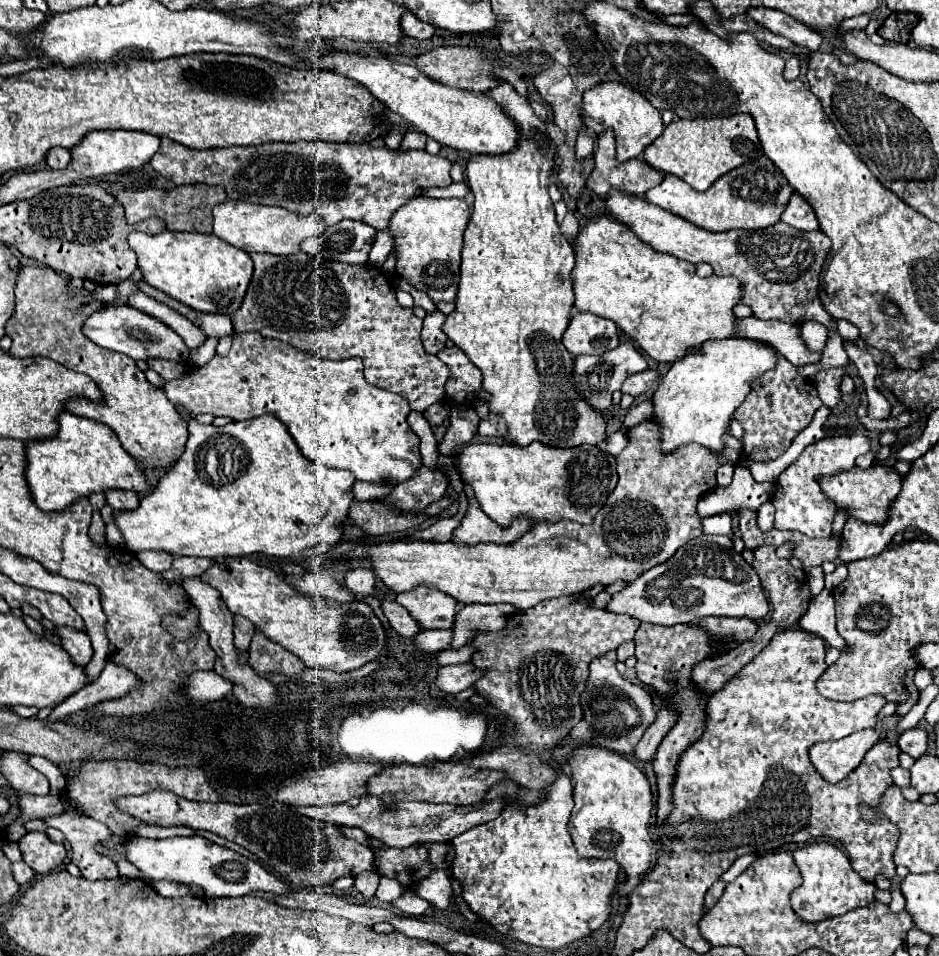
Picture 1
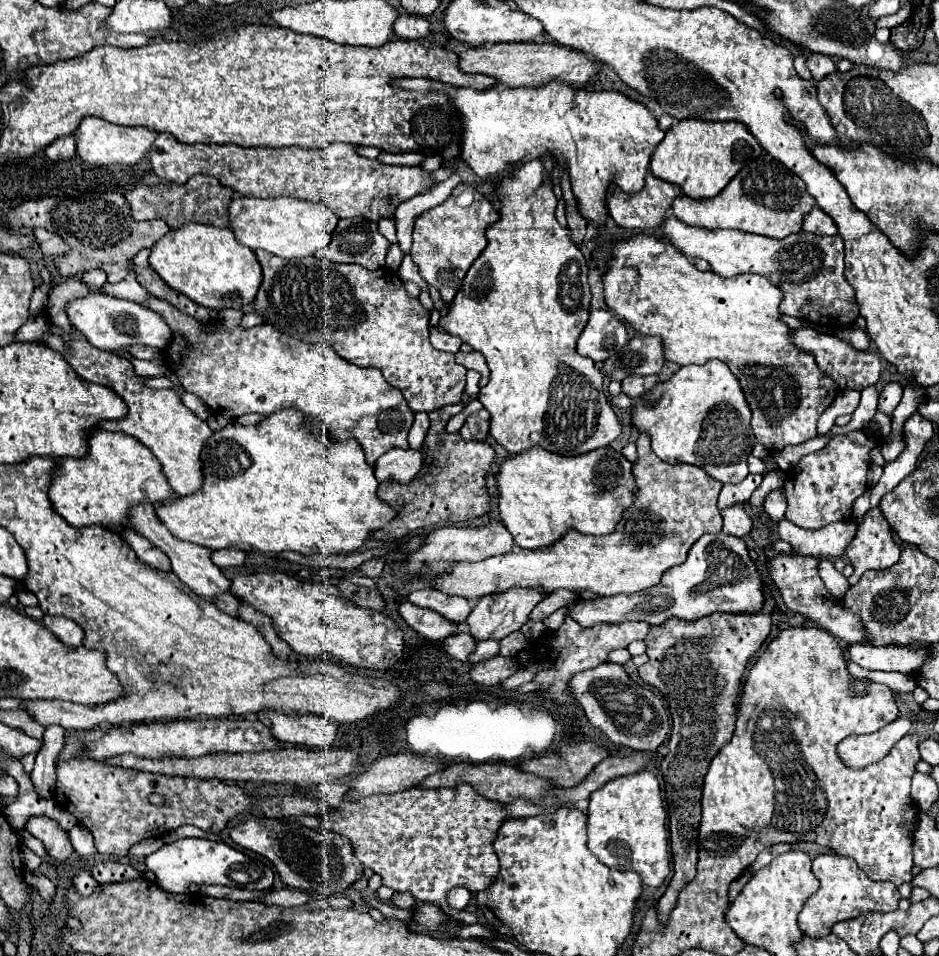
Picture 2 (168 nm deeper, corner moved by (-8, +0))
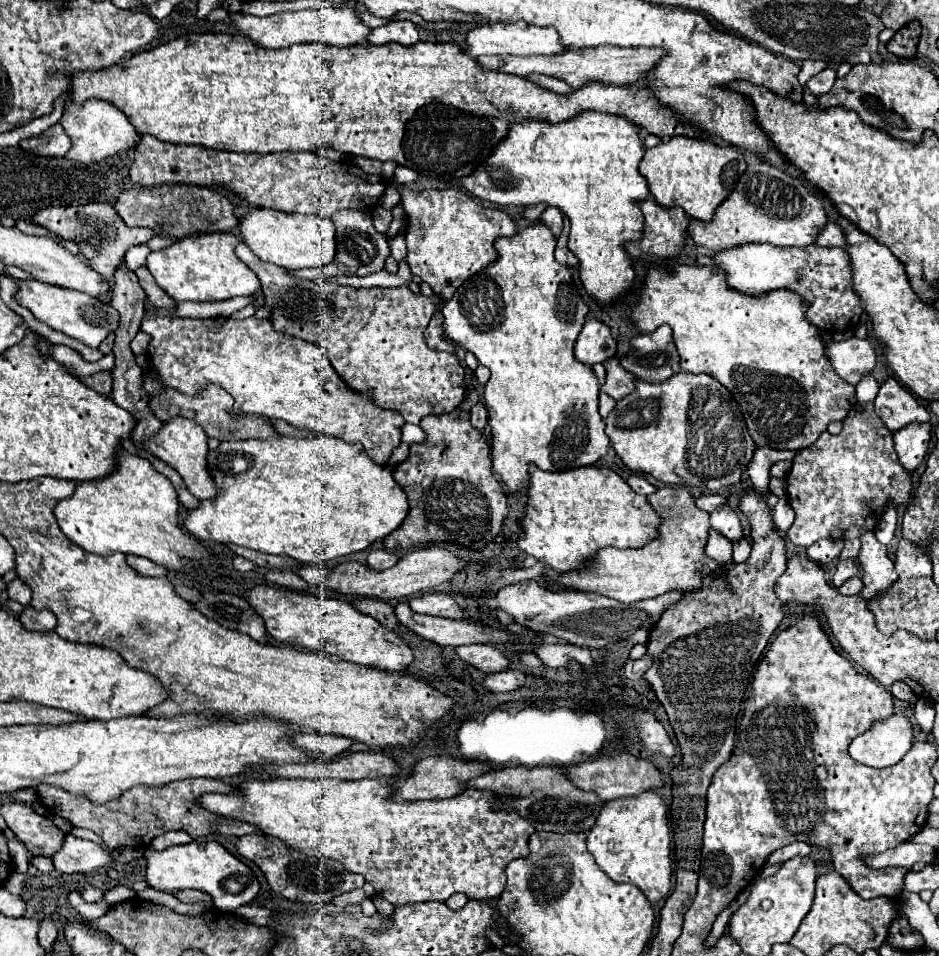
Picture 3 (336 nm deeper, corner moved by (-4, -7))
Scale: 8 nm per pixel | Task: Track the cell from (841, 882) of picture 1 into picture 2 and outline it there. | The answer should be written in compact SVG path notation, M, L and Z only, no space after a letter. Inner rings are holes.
M836 853L818 855L812 865L814 875L820 881L820 889L806 901L804 909L798 915L798 927L808 937L826 937L838 921L854 919L862 913L888 913L898 909L898 901L902 899L898 887L892 883L876 883L870 881L850 857L840 857Z

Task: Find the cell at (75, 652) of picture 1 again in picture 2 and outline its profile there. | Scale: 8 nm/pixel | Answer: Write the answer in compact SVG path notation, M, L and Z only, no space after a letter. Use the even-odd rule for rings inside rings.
M44 615L44 617L42 617L42 623L44 623L60 641L64 641L66 645L72 645L72 647L82 645L84 631L82 631L82 627L76 625L72 619L60 617L60 615Z

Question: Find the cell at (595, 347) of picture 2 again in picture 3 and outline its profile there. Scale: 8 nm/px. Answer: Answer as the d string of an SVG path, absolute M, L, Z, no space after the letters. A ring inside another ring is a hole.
M588 318L574 346L574 356L586 366L606 362L616 354L616 340L610 334L610 328L594 318Z

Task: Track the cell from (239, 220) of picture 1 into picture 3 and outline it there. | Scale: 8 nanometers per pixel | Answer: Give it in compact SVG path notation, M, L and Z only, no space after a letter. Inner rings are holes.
M250 208L240 218L240 234L244 244L262 260L288 270L320 268L334 260L334 224L330 218L314 214L290 214L274 208Z

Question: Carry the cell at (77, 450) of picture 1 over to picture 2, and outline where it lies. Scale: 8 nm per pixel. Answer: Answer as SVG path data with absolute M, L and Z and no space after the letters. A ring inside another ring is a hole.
M94 429L88 437L88 455L82 459L62 459L58 473L50 485L50 501L54 511L64 517L72 527L100 525L126 527L128 511L140 503L166 503L172 497L172 487L162 475L160 461L152 457L146 445L140 445L130 435L110 433L104 429Z

